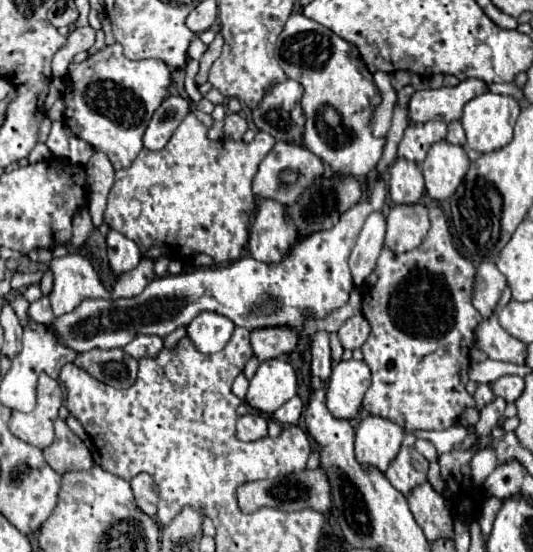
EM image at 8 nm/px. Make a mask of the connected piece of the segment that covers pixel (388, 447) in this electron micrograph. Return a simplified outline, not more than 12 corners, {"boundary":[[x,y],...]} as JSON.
{"boundary":[[367,415],[355,433],[363,467],[387,469],[403,427]]}

